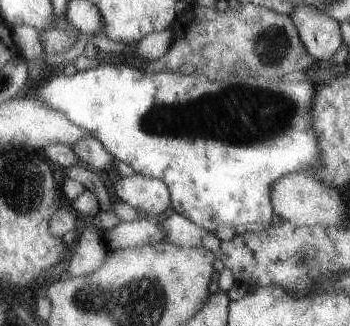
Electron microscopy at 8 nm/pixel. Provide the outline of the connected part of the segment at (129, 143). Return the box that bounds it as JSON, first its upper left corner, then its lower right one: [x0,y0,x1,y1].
[27,62,320,233]

